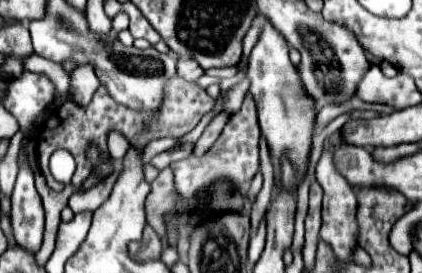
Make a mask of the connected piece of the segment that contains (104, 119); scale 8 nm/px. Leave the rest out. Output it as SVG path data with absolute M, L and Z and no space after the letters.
M173 78L165 84L163 88L163 102L159 106L159 110L155 114L149 114L149 112L135 112L127 106L121 106L117 104L105 86L99 86L95 96L93 96L93 102L89 106L79 106L75 102L63 102L57 112L53 112L47 122L39 128L39 134L37 134L37 156L39 156L39 170L41 174L45 176L47 180L47 186L55 192L61 192L63 190L63 184L59 184L51 172L49 172L49 156L59 150L59 148L65 148L73 154L73 158L77 160L77 172L73 174L73 184L79 186L89 174L91 174L91 168L93 168L93 162L87 158L87 150L91 146L97 146L101 156L107 158L109 156L109 150L107 150L107 136L111 130L117 130L121 132L133 146L145 146L147 142L155 140L155 138L179 138L187 132L191 132L199 120L215 106L215 100L207 96L207 92L183 78Z

